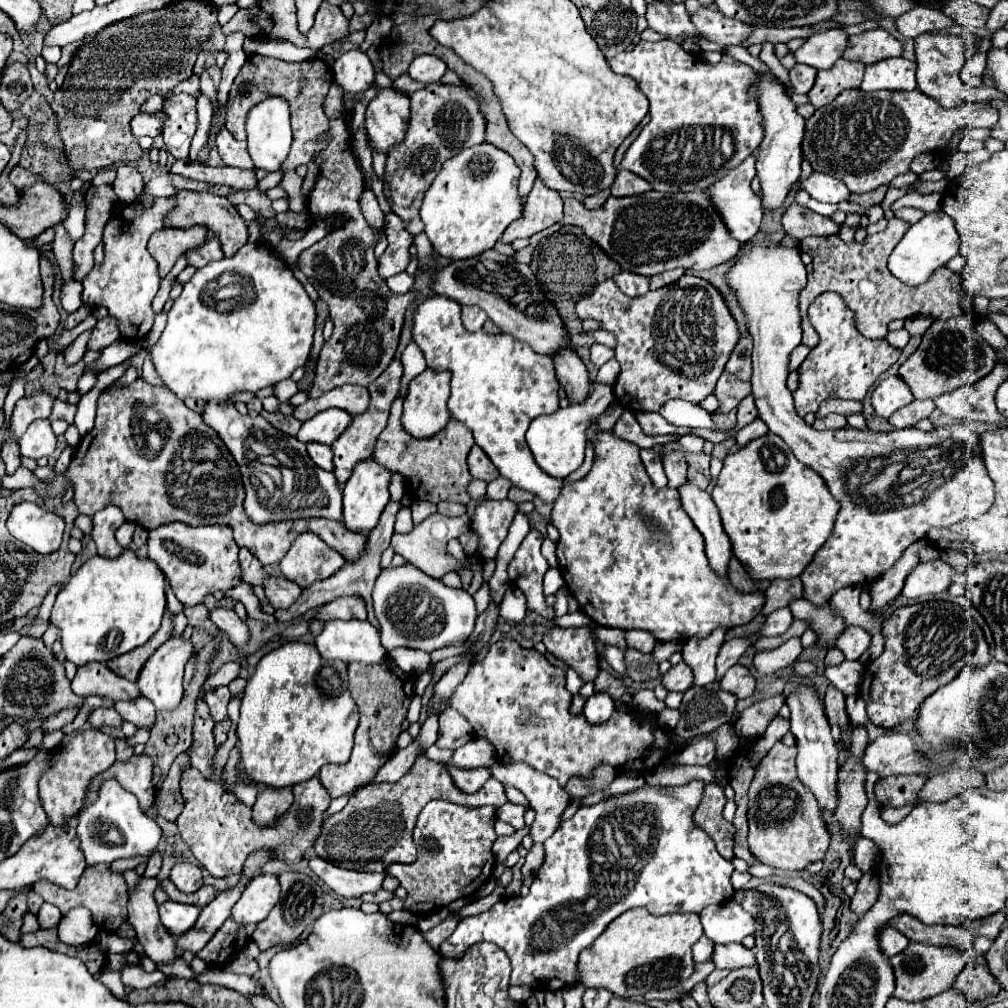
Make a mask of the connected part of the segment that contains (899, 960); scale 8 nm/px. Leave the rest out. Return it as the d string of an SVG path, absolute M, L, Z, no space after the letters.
M910 942L908 948L900 954L896 954L890 964L896 974L896 990L894 998L906 1000L906 1002L920 1002L926 998L932 998L952 986L952 982L958 978L960 970L974 958L972 950L958 952L958 950L944 950L942 946L922 946L916 942Z

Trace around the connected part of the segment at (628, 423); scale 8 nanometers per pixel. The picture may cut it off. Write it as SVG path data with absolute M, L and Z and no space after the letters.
M628 410L622 414L620 422L616 422L616 426L612 428L612 432L614 432L616 436L624 438L624 440L634 442L634 444L640 446L640 448L652 448L652 446L656 446L656 444L668 444L668 442L672 442L672 436L658 436L658 438L646 436L646 434L642 432L640 424L636 422L634 414L628 412Z

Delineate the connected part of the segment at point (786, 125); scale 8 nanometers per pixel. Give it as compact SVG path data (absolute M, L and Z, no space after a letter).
M760 76L758 86L752 88L752 94L758 98L760 112L764 116L764 140L756 154L756 170L762 186L760 198L762 206L768 212L774 212L784 204L792 184L800 178L800 142L804 136L804 118L798 116L796 104L790 100L790 94L780 86L776 78Z

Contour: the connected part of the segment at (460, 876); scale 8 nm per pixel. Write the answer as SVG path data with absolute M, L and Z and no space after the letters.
M432 800L424 806L414 828L418 858L412 864L388 866L388 872L394 874L400 886L404 886L408 892L404 900L404 910L412 914L426 914L432 908L442 908L458 898L476 894L486 878L492 876L494 868L494 816L496 808L490 806L472 810L444 800Z

